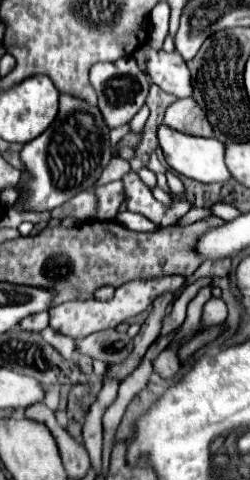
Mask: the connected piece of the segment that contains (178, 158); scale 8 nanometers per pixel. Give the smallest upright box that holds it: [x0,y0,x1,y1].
[157,125,231,183]

